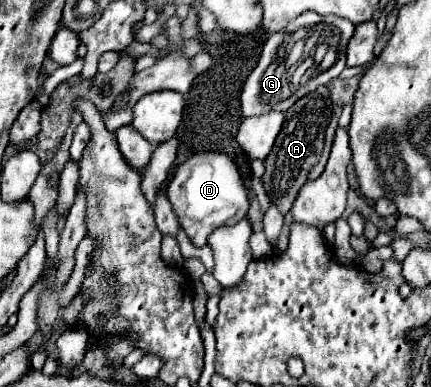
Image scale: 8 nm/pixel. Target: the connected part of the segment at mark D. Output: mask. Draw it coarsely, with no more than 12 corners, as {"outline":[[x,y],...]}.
{"outline":[[198,153],[166,195],[194,247],[250,207],[236,165]]}

